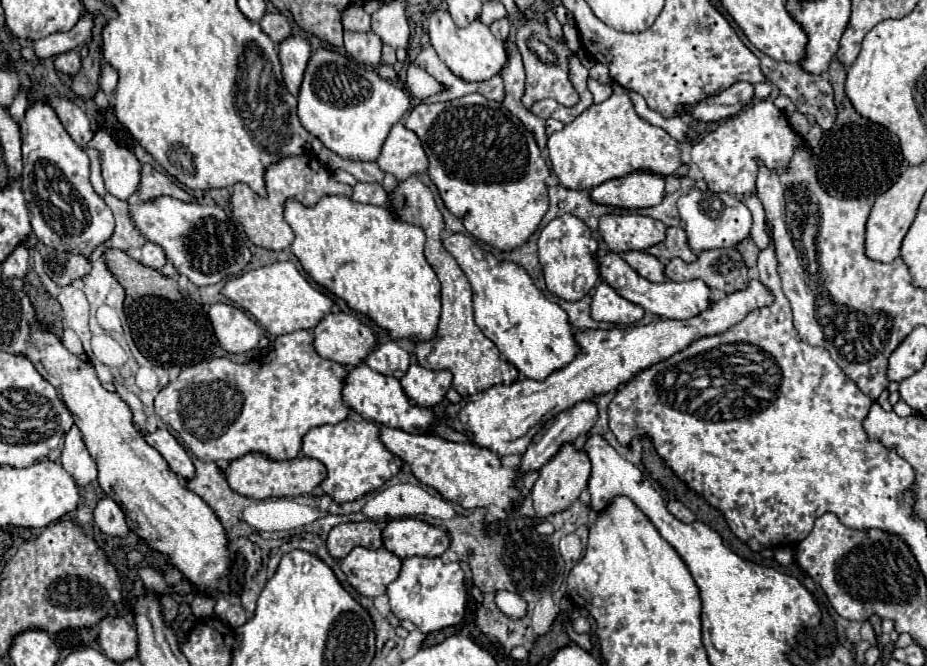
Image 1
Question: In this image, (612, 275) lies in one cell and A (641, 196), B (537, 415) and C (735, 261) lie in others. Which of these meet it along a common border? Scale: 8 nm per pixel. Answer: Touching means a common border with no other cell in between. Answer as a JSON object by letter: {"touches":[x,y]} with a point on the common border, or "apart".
{"A":"apart","B":{"touches":[686,318]},"C":{"touches":[691,280]}}

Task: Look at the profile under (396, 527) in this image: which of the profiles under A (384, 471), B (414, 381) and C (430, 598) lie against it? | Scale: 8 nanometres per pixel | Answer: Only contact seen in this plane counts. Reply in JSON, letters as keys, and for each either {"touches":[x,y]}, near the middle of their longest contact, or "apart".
{"A":"apart","B":"apart","C":{"touches":[420,556]}}

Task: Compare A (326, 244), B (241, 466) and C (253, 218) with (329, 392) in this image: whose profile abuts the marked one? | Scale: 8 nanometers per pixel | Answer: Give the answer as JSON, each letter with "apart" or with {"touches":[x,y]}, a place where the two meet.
{"A":"apart","B":{"touches":[266,456]},"C":"apart"}

